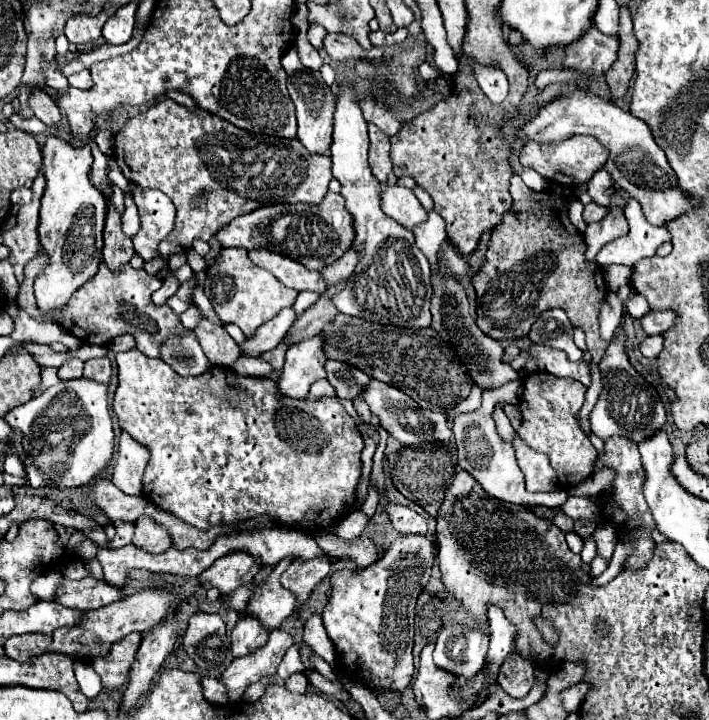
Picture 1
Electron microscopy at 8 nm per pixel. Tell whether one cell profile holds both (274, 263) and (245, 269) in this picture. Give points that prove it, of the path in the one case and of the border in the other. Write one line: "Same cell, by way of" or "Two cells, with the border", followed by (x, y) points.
Two cells, with the border (249, 250), (248, 255), (250, 259), (258, 267), (273, 273), (274, 277), (279, 279), (286, 287), (299, 292)

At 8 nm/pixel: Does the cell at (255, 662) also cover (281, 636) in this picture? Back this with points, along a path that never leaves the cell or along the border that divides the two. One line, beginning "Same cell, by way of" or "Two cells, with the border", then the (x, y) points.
Same cell, by way of (264, 657)

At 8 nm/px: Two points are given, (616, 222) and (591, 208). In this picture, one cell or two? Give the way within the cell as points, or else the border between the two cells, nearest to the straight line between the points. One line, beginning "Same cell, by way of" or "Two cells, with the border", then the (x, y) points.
Two cells, with the border (587, 224), (595, 223), (601, 221), (602, 219), (605, 219), (606, 215), (608, 214), (607, 208)

